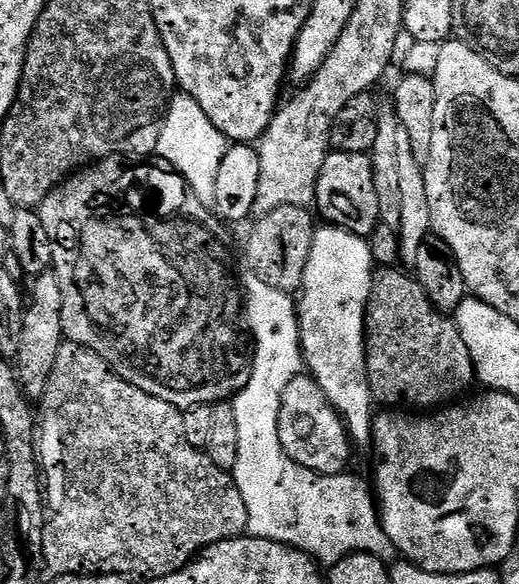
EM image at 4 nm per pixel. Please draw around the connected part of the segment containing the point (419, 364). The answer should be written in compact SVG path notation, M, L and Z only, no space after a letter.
M379 268L371 279L371 295L367 301L367 379L371 396L383 408L443 408L463 396L458 394L476 385L473 356L469 356L469 348L461 340L454 317L434 309L419 279L401 271Z

